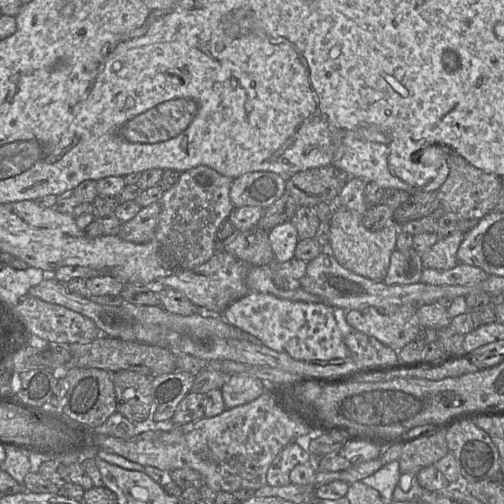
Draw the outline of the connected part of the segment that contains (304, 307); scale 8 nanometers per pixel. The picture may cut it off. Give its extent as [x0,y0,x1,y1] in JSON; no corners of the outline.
[219,292,355,360]

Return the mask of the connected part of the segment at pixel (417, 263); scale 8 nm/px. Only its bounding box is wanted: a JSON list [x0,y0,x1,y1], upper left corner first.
[383,248,424,285]

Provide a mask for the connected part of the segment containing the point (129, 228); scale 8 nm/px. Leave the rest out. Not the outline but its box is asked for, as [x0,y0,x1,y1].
[118,202,161,244]

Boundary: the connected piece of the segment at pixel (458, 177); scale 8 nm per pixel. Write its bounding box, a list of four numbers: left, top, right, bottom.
[438,154,502,221]

